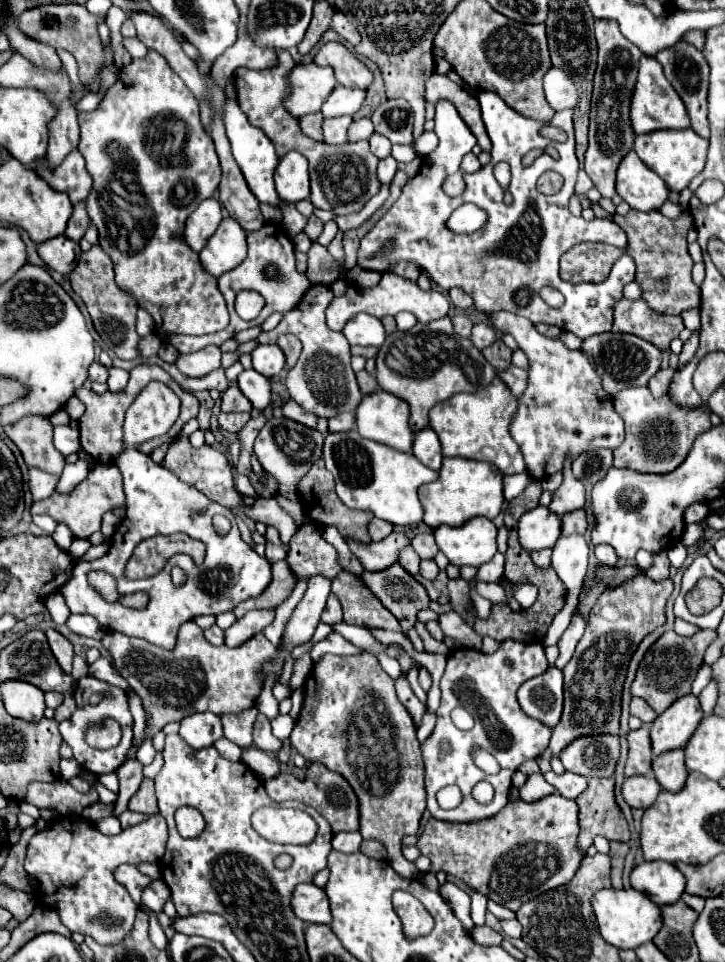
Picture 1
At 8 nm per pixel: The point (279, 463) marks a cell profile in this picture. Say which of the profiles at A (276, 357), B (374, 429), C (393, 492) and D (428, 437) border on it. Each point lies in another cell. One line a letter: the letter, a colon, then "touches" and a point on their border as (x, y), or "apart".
A: apart
B: apart
C: touches (322, 446)
D: apart

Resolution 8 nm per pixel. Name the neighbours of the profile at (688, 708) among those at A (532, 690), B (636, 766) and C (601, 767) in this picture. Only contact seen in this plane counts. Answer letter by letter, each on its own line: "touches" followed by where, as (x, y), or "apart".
A: apart
B: touches (650, 741)
C: apart

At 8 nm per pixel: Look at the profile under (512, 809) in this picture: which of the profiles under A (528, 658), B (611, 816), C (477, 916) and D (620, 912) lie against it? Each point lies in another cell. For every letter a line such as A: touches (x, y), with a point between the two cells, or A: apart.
A: touches (471, 821)
B: touches (579, 828)
C: touches (482, 894)
D: apart

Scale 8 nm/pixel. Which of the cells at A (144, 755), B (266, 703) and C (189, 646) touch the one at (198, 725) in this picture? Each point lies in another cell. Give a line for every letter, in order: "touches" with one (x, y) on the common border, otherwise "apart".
A: apart
B: apart
C: touches (198, 712)

